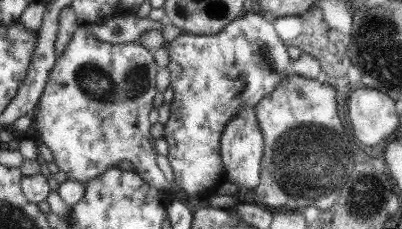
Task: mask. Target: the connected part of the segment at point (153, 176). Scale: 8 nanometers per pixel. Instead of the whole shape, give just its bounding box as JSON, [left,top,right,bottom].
[32,25,170,191]

